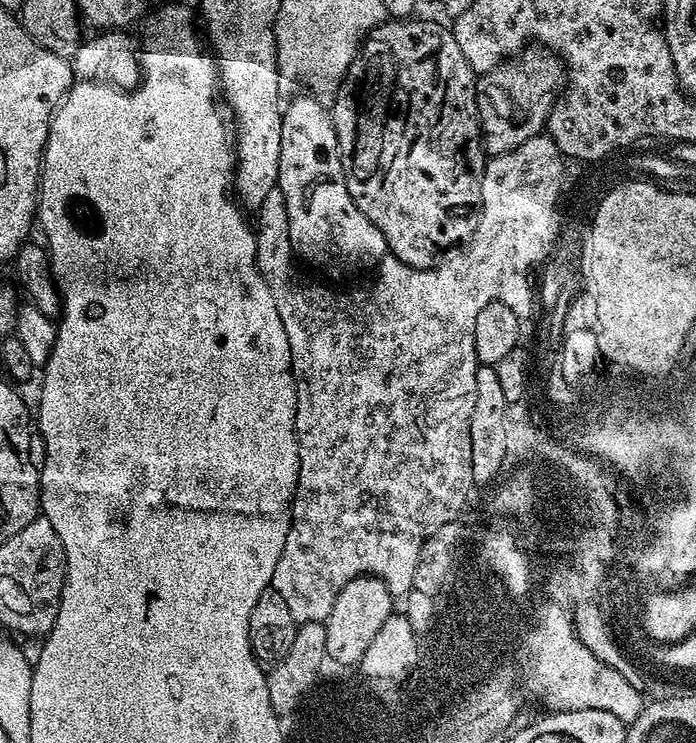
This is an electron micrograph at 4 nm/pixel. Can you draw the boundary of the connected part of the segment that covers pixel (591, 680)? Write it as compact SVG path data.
M548 604L540 612L536 623L531 625L534 635L529 644L529 656L522 661L522 688L537 696L549 713L573 712L574 710L604 710L614 714L626 726L644 709L646 697L627 680L623 672L613 669L608 673L603 665L586 658L586 646L573 632L569 613L556 604Z

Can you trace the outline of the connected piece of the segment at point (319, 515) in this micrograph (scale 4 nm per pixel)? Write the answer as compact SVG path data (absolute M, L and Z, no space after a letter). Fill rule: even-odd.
M541 134L530 138L526 142L522 142L522 146L518 146L512 152L507 152L501 156L493 156L485 163L484 177L480 179L482 182L482 194L480 195L480 221L475 230L473 230L470 239L459 245L451 254L445 255L435 266L430 268L412 268L409 264L403 264L396 256L391 254L385 255L384 259L378 265L378 271L375 273L376 281L369 286L368 289L360 288L353 296L339 296L332 288L327 288L324 284L319 284L316 280L311 280L308 276L303 276L296 269L298 265L297 257L292 250L292 244L288 241L288 215L286 214L286 206L282 198L282 190L277 186L274 190L270 190L270 194L266 194L266 202L262 202L262 206L258 210L260 216L254 220L254 231L256 234L256 265L262 274L262 278L266 282L266 286L270 286L270 294L274 294L274 306L278 306L278 318L282 318L282 326L286 326L286 338L290 342L290 358L292 359L292 377L296 383L296 441L298 442L298 458L300 459L300 469L298 470L298 482L296 483L296 493L292 499L292 521L290 522L290 530L286 534L286 546L282 546L282 558L278 558L278 566L274 566L274 578L270 587L278 590L278 594L282 594L282 598L286 601L286 607L290 609L290 615L293 616L296 625L309 624L310 622L318 622L323 624L327 620L330 610L334 610L334 598L338 598L338 594L342 590L342 586L346 586L346 582L350 582L359 576L376 576L382 582L386 582L386 586L390 590L390 594L394 598L404 598L409 591L413 589L414 570L418 566L418 554L422 550L422 546L426 542L426 538L430 538L430 534L434 534L434 530L438 530L438 526L446 526L453 523L457 518L456 515L464 508L464 503L468 500L468 491L474 488L472 483L472 471L470 470L470 462L472 455L470 454L470 414L474 414L474 398L476 397L476 355L474 354L474 321L477 320L478 314L482 311L482 306L486 306L491 300L502 302L506 306L510 306L510 310L514 310L514 314L521 318L527 318L532 312L532 284L528 281L528 271L535 264L539 265L542 261L542 253L548 248L549 240L552 240L553 228L555 228L555 217L552 216L552 202L556 197L557 177L560 174L561 153L558 146L553 142L552 137L547 134Z

